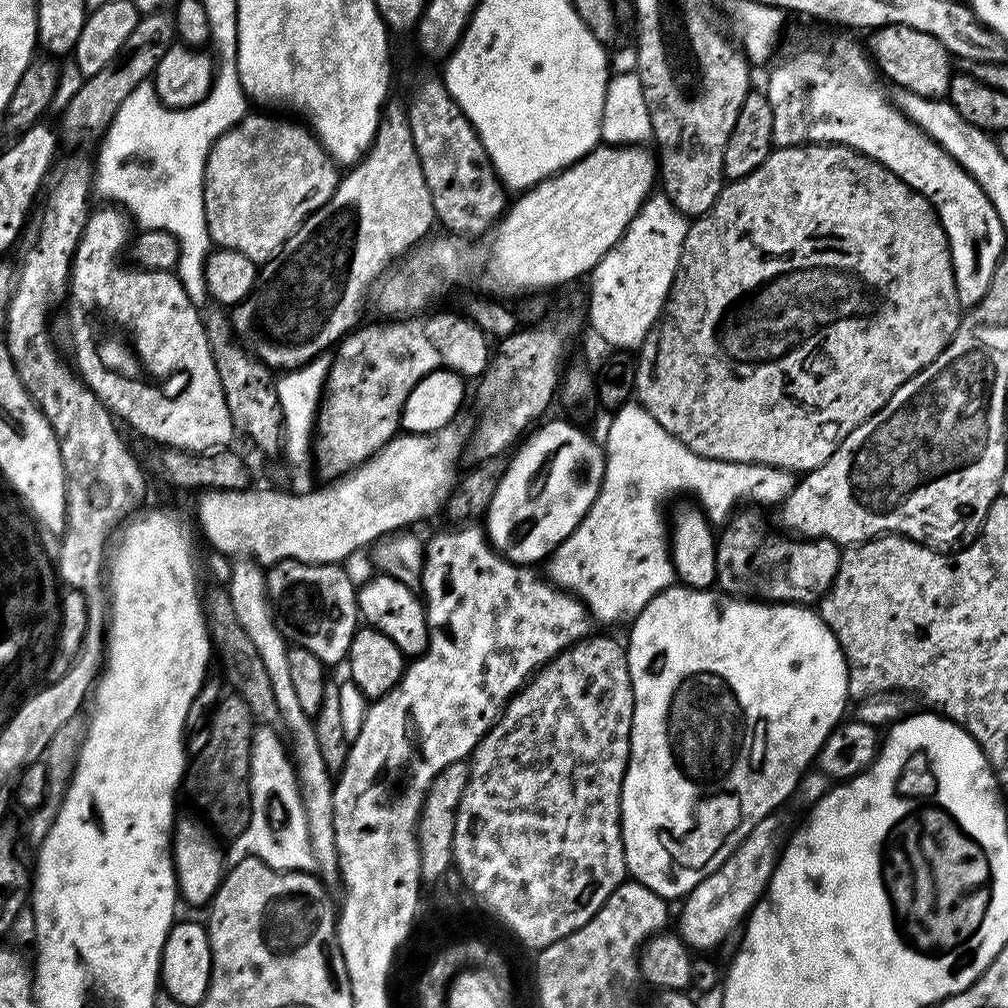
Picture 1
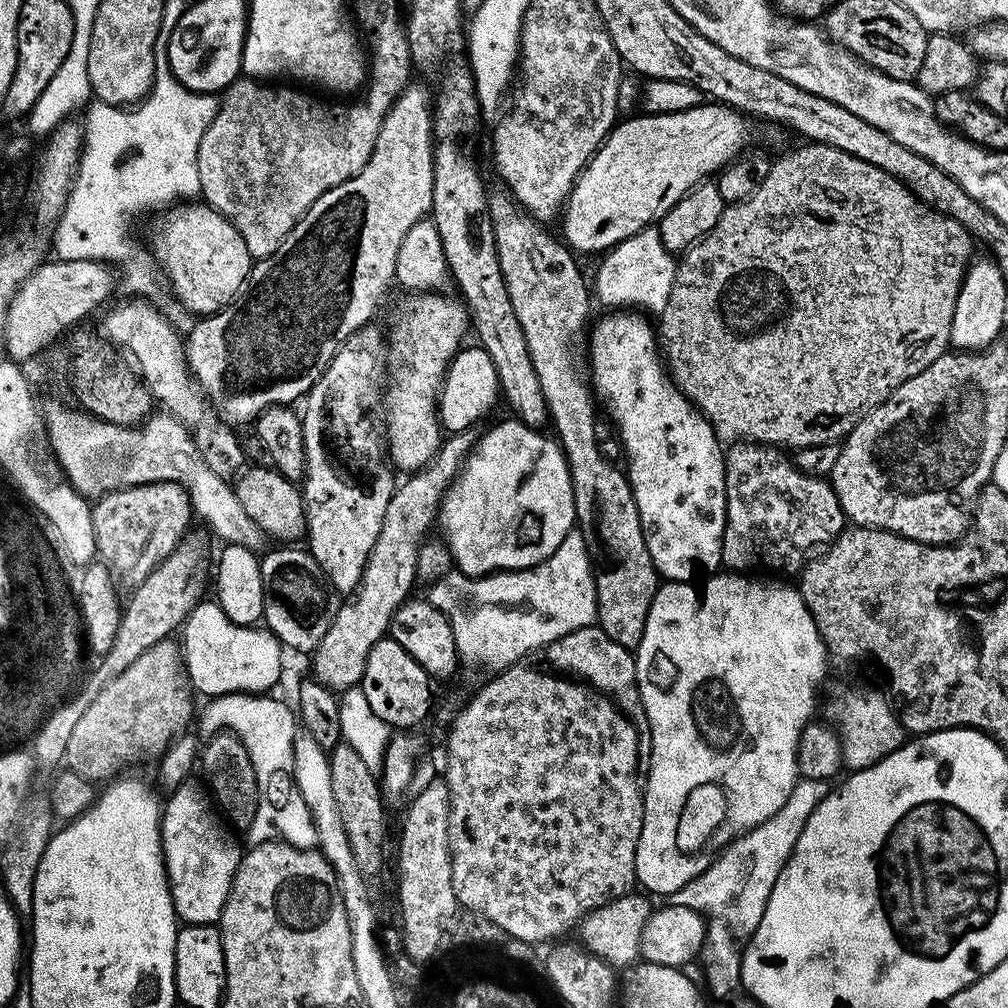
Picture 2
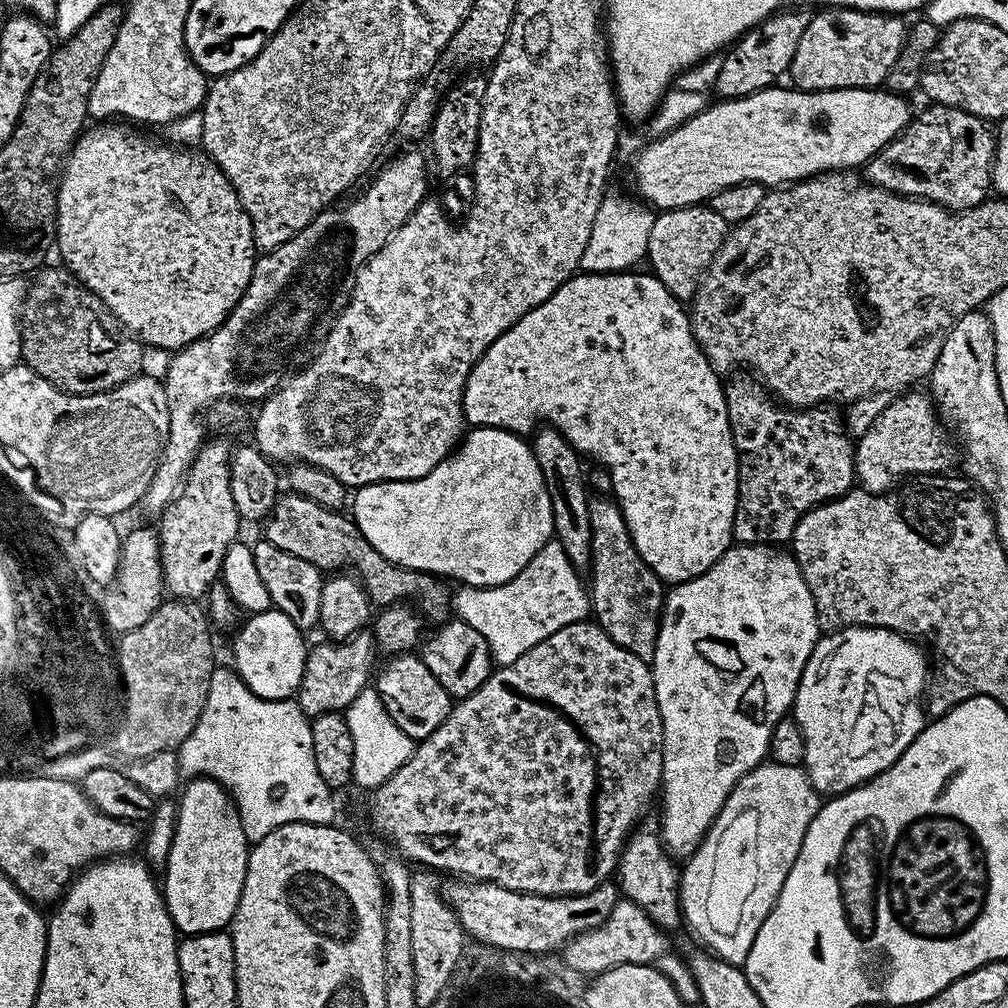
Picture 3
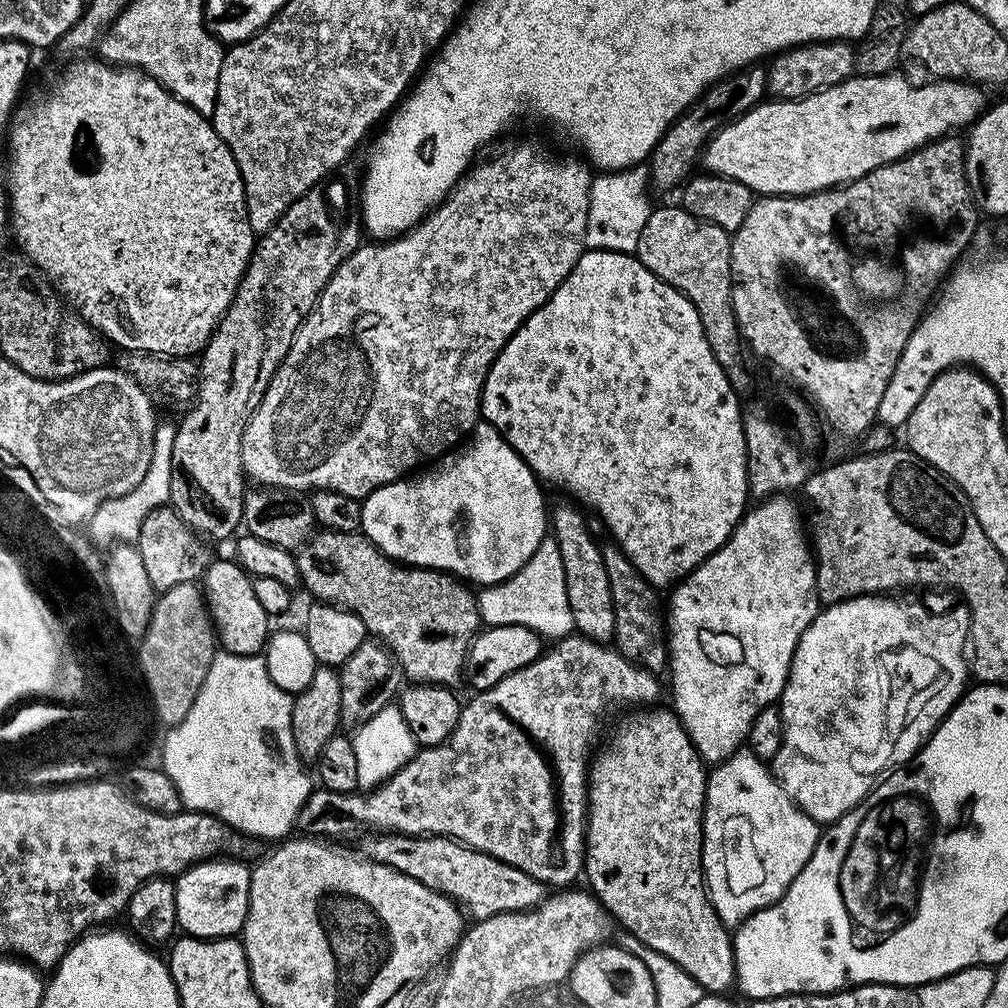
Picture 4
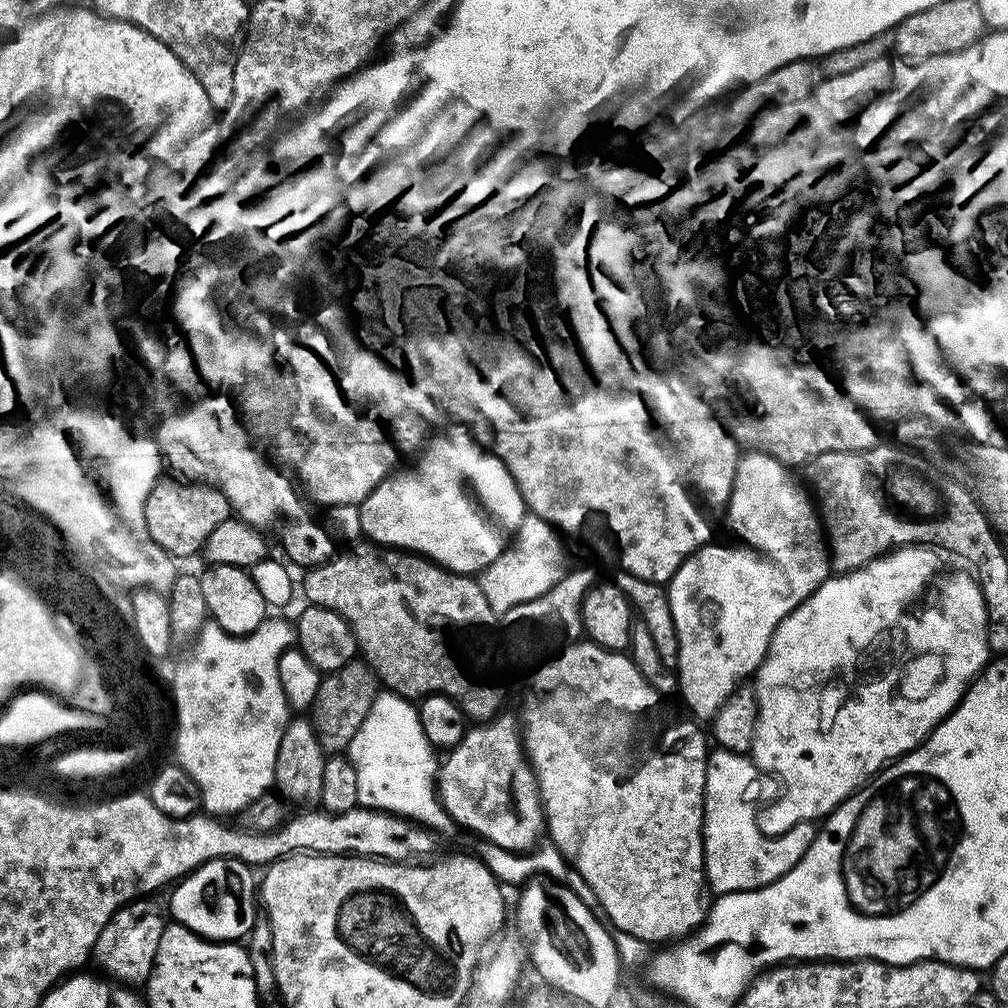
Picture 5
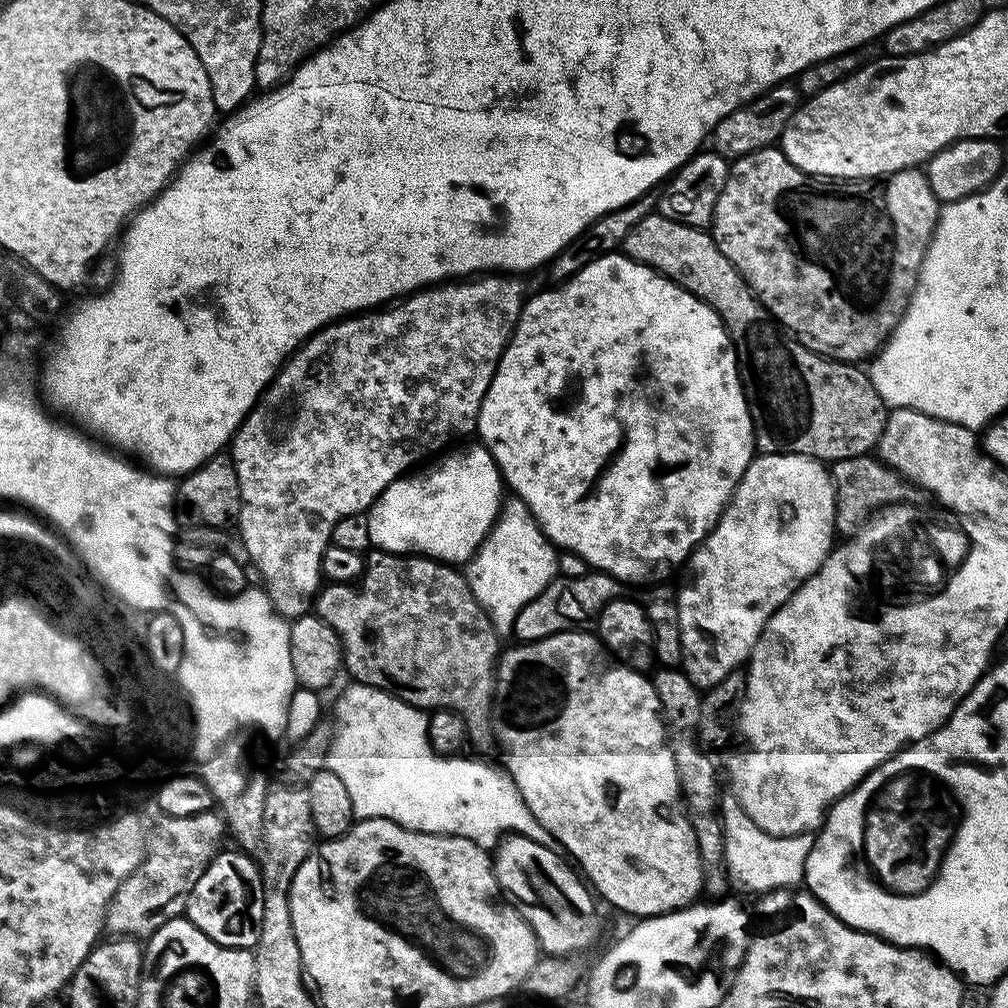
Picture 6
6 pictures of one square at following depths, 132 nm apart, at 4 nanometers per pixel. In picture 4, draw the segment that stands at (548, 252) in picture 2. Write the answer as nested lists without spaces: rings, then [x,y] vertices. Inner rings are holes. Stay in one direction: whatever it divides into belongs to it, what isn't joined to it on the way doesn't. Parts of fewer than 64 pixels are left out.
[[[605,543],[600,553],[606,566],[606,578],[610,578],[610,598],[614,602],[614,647],[637,668],[660,674],[668,668],[666,608],[662,600],[660,604],[661,593],[636,569],[630,558],[626,558],[619,544]]]

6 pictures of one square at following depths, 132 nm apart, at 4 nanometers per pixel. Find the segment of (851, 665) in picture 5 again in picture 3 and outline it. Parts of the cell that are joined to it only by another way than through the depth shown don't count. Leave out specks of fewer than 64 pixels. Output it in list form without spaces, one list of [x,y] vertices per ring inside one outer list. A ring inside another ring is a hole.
[[[837,628],[821,635],[816,641],[814,650],[802,670],[802,678],[796,687],[796,693],[792,699],[790,709],[791,719],[800,727],[800,733],[804,739],[803,769],[808,773],[809,782],[815,786],[821,794],[839,794],[857,788],[860,784],[866,784],[873,780],[880,772],[887,772],[890,765],[914,742],[914,738],[924,728],[926,717],[924,708],[920,705],[920,699],[924,696],[924,687],[928,684],[928,660],[925,649],[915,639],[903,636],[901,632],[892,632],[888,628]]]

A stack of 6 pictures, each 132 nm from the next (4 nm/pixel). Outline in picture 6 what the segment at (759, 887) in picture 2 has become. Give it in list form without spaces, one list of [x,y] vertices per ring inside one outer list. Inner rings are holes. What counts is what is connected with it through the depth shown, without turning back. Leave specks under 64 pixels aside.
[[[725,803],[722,808],[724,818],[724,861],[728,879],[733,885],[748,892],[763,894],[775,888],[795,889],[804,879],[806,862],[814,846],[816,836],[803,832],[797,836],[771,836],[760,829],[741,808],[739,803]]]

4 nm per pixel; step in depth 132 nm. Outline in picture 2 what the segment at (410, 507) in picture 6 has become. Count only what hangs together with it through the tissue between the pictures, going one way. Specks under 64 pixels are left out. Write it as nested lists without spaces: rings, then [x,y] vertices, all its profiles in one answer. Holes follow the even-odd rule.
[[[515,418],[494,425],[485,436],[479,437],[456,479],[448,485],[440,502],[438,528],[440,524],[443,539],[452,552],[453,565],[464,575],[475,578],[501,570],[532,568],[550,558],[562,546],[562,538],[573,531],[576,507],[568,464],[559,443],[544,434]]]

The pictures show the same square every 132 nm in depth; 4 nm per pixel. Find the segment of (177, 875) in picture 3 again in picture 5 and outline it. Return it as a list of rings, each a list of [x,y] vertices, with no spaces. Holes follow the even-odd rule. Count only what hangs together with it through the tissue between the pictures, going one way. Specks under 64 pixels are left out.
[[[219,859],[206,862],[189,872],[171,889],[171,919],[205,940],[243,941],[258,917],[258,880],[252,877],[252,872],[253,869],[241,860]]]

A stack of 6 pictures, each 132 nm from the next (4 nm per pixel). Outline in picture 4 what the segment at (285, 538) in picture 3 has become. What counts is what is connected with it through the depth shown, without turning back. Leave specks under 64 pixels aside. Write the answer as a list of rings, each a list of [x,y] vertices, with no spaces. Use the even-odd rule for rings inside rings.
[[[317,531],[300,545],[295,558],[302,588],[317,601],[345,608],[347,612],[362,618],[368,636],[389,648],[411,683],[456,686],[462,680],[468,647],[482,628],[480,605],[474,592],[471,592],[473,589],[465,581],[434,568],[405,566],[380,551],[360,532]]]

